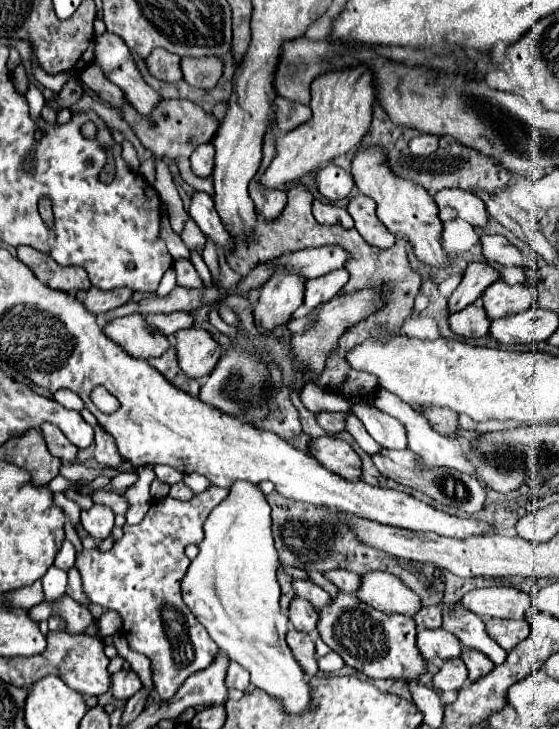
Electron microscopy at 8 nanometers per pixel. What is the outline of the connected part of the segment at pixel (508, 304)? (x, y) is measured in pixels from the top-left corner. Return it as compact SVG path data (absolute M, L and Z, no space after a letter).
M503 280L493 282L481 296L483 308L491 320L527 310L537 300L535 286L529 284L507 284Z

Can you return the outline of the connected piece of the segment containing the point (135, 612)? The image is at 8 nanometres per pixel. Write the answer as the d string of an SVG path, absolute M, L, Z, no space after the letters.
M209 486L187 502L169 496L155 500L139 524L125 524L123 536L115 540L111 550L83 550L75 560L83 592L89 600L119 612L123 618L121 634L129 648L151 660L153 686L163 700L171 698L193 672L207 668L219 652L207 630L183 602L181 580L189 568L189 558L183 554L183 548L203 540L203 524L209 512L223 502L227 494L229 490L225 488Z

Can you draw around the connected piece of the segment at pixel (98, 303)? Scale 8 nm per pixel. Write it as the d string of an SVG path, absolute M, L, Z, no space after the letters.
M89 288L85 292L77 292L75 298L83 302L83 306L93 312L93 314L105 314L113 308L119 308L131 300L133 290L119 288L119 290L99 290L99 288Z

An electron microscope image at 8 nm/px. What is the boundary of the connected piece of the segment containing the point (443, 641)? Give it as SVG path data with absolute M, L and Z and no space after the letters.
M443 628L419 630L417 632L417 648L425 660L431 660L435 656L439 656L441 660L449 660L449 658L457 658L461 654L459 640Z

